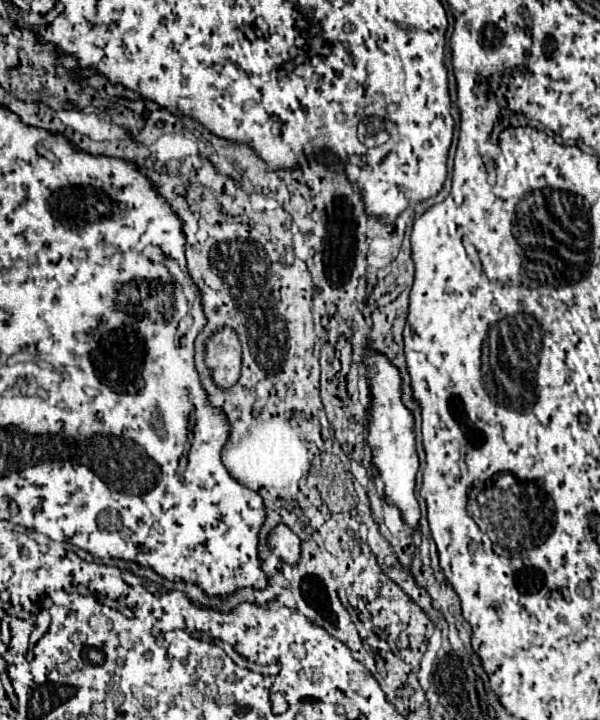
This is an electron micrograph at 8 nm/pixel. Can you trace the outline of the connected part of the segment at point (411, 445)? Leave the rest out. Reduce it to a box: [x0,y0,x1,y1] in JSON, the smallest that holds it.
[364,353,420,529]

